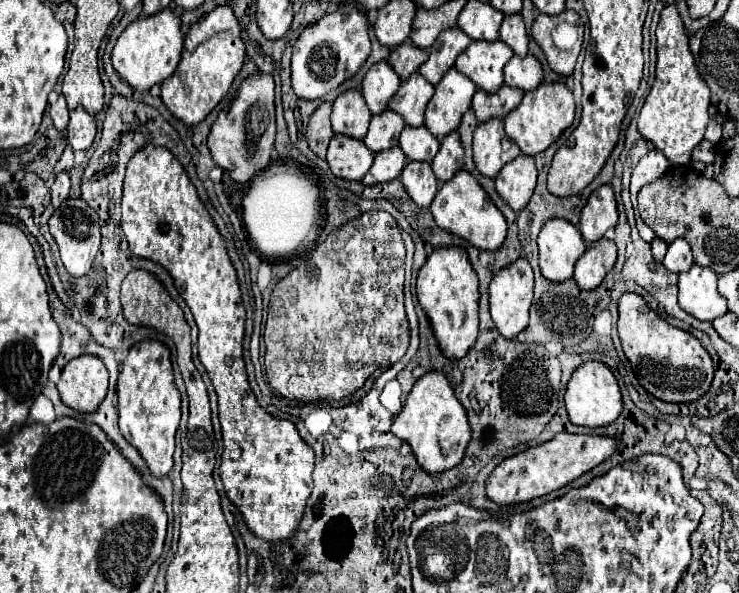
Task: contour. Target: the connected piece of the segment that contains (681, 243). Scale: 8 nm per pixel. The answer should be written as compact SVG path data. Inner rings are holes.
M675 239L669 245L669 251L663 259L663 265L667 271L671 273L685 273L693 267L693 255L691 255L691 247L685 243L685 239Z

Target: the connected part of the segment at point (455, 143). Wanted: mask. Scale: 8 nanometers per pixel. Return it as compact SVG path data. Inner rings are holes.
M453 131L449 133L439 147L439 153L435 155L433 163L431 163L435 177L445 183L449 177L453 177L459 169L463 169L463 147L461 147L461 139L459 133Z

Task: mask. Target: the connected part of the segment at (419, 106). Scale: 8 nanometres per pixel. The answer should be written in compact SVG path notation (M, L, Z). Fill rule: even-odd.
M415 73L401 83L397 93L389 101L389 109L399 113L407 125L419 127L423 125L425 105L433 97L433 91L435 87L429 81L425 81L419 73Z

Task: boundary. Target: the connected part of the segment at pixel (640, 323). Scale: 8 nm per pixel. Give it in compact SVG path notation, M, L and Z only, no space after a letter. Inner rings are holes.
M623 293L619 299L619 339L639 383L657 399L669 403L691 403L709 389L713 379L713 361L699 339L687 331L671 327L653 309L649 309L645 299L637 293Z

